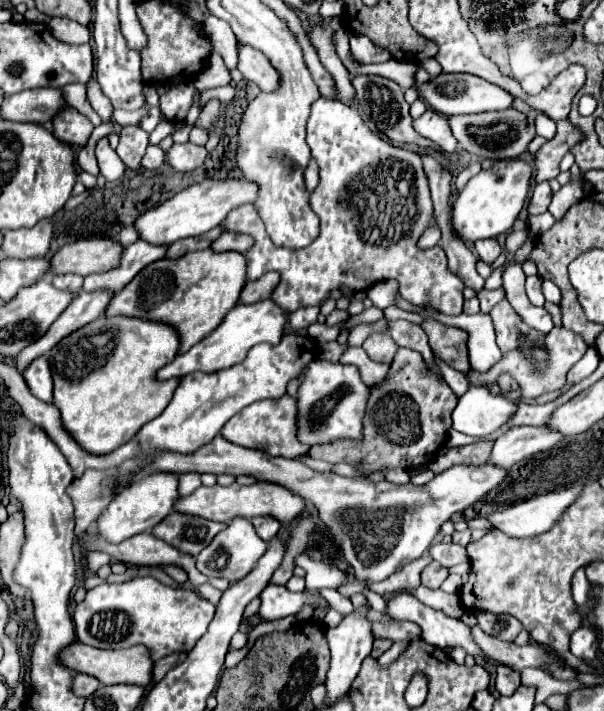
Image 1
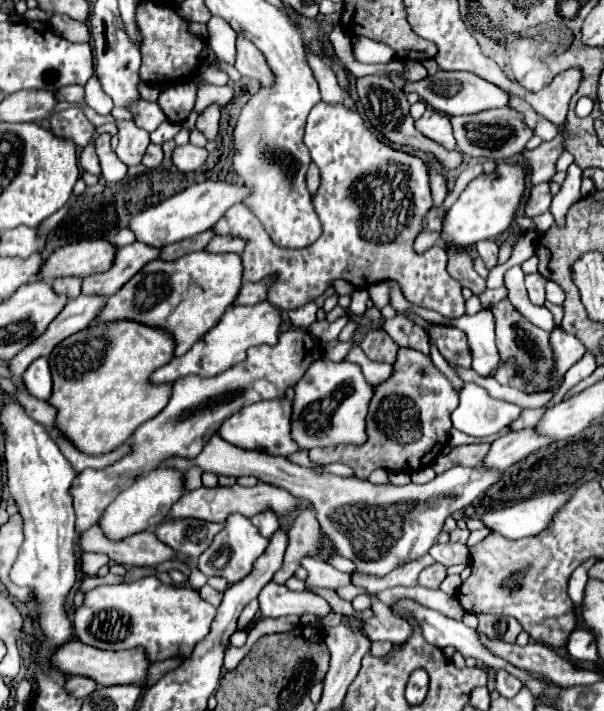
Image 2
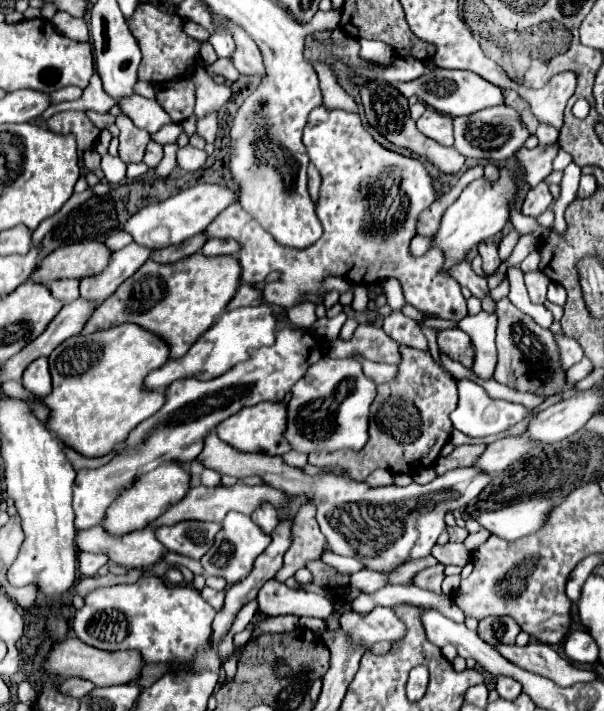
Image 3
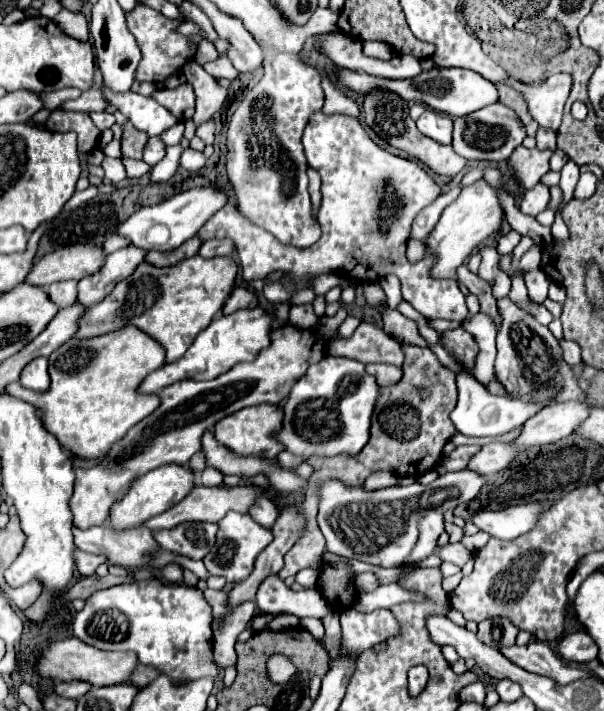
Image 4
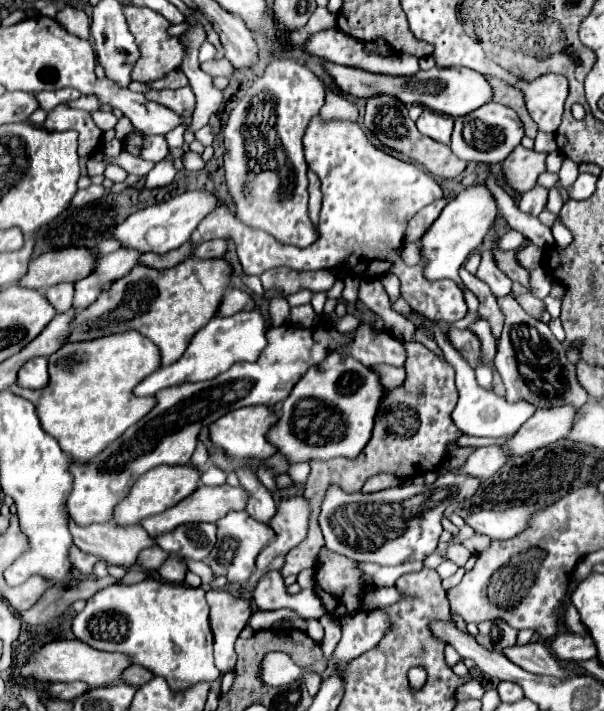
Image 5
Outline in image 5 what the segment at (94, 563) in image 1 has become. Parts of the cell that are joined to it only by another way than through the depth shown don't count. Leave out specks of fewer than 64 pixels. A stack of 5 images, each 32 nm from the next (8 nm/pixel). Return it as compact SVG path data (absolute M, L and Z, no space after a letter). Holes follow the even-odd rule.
M76 546L70 548L70 560L72 560L72 566L74 566L76 570L80 570L80 574L84 574L84 576L90 576L92 570L94 570L94 564L98 562L96 556L86 554L86 552L78 550Z

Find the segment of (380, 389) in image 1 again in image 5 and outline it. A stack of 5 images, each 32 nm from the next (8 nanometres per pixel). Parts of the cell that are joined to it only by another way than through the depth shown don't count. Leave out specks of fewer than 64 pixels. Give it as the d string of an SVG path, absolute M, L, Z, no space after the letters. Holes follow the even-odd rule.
M404 344L406 346L406 380L404 384L384 390L384 400L380 402L376 424L372 430L370 444L360 452L360 456L348 458L332 458L332 460L312 460L310 476L304 486L304 498L310 506L310 528L306 540L302 540L296 548L286 554L286 564L280 570L282 576L298 574L304 568L314 568L318 562L320 548L324 548L324 536L318 530L318 512L324 490L330 484L338 484L346 492L356 492L364 486L364 482L380 472L388 472L400 480L422 476L430 470L436 470L446 458L446 446L456 442L460 430L454 426L450 414L456 406L458 392L454 386L452 366L442 362L434 352L430 352L422 344Z

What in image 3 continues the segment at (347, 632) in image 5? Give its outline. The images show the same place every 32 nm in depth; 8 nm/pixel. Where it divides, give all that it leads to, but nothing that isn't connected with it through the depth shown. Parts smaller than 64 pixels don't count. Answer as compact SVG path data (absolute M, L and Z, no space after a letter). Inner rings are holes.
M376 606L368 616L346 612L340 616L340 626L352 636L354 642L364 642L366 646L380 640L402 640L406 632L404 622L394 616L394 610L384 606Z

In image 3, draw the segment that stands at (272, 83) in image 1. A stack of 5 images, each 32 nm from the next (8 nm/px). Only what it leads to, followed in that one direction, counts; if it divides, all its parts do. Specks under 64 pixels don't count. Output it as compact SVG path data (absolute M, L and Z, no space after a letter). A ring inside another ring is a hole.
M212 14L212 18L222 22L222 26L230 28L234 34L234 42L236 42L236 52L232 56L234 68L244 76L264 78L264 58L262 58L262 52L258 50L258 46L252 42L252 38L240 26L234 26L232 22L228 22L220 16L214 16L214 14Z

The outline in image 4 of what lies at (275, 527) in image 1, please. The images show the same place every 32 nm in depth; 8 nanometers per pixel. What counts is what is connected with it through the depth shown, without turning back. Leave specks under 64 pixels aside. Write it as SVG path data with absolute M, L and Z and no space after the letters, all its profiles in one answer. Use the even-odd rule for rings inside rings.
M260 496L258 502L254 504L254 508L250 510L252 520L256 520L260 526L272 530L272 524L276 524L276 516L278 516L278 508L272 500L268 500L266 496Z

